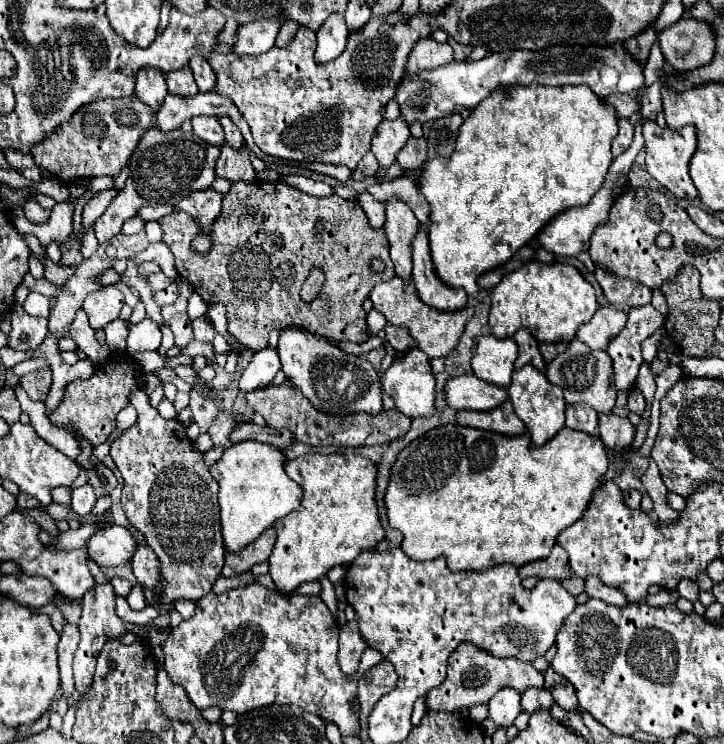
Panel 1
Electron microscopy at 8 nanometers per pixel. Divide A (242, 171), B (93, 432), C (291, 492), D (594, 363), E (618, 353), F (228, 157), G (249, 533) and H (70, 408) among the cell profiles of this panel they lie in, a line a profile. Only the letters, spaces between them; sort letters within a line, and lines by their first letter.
A F
B H
C G
D
E

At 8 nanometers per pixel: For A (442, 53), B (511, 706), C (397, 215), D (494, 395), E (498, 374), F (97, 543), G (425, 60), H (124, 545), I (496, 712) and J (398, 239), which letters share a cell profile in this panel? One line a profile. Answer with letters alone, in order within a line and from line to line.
A G
B I
C J
D
E
F H

